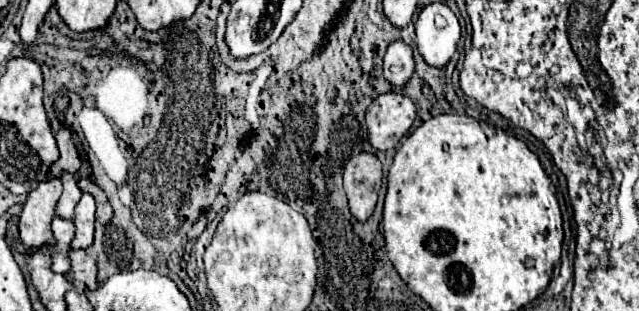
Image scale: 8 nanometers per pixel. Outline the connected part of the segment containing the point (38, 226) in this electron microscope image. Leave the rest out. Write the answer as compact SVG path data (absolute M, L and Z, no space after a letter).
M59 178L41 182L33 192L27 194L23 212L19 218L19 236L25 246L39 248L43 244L55 246L51 232L51 220L55 216L55 204L63 192Z

